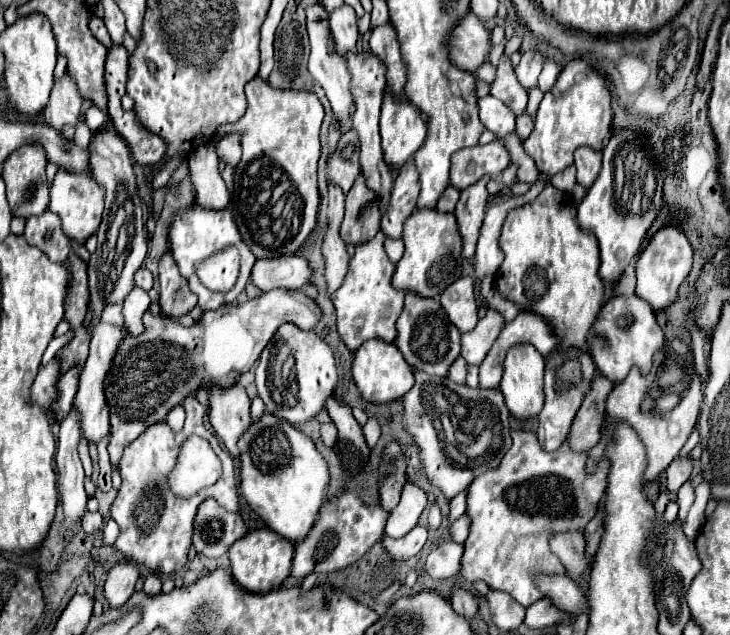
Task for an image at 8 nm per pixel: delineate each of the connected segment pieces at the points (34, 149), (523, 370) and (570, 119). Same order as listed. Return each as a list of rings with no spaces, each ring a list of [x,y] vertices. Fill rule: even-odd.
[[[25,145],[5,159],[1,175],[7,183],[7,199],[9,199],[9,205],[15,217],[27,219],[31,215],[41,215],[47,209],[49,183],[45,177],[45,165],[47,165],[47,157],[41,145]]]
[[[515,345],[509,349],[505,365],[503,365],[503,379],[501,379],[501,393],[505,397],[505,405],[517,419],[531,419],[537,417],[543,409],[545,395],[543,395],[543,371],[545,371],[545,357],[537,353],[533,345]]]
[[[573,59],[561,71],[555,87],[545,93],[535,117],[535,129],[523,141],[523,147],[535,159],[539,173],[553,177],[573,163],[573,151],[577,147],[587,145],[601,151],[605,137],[611,133],[611,121],[611,93],[605,79],[585,59]]]

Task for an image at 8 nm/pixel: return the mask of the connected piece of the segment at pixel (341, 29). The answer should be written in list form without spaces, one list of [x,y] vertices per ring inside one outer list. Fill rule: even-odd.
[[[341,5],[329,15],[329,35],[333,53],[345,57],[349,51],[357,51],[357,15],[351,5]]]

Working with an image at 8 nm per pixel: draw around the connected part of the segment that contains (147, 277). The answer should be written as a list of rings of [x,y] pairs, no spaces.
[[[141,267],[137,273],[135,273],[135,283],[139,285],[139,287],[143,287],[143,289],[151,289],[153,287],[153,273],[149,271],[149,269],[145,269],[145,267]]]

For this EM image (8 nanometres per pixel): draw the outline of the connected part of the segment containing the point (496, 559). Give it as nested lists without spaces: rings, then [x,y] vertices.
[[[513,431],[513,447],[503,457],[501,465],[497,469],[491,469],[479,477],[473,479],[473,483],[467,489],[467,515],[471,519],[471,533],[465,541],[465,553],[461,559],[461,575],[467,579],[467,583],[473,583],[475,579],[485,581],[491,589],[505,591],[513,595],[513,599],[525,607],[535,603],[543,597],[543,593],[533,583],[531,569],[543,569],[543,571],[565,571],[561,561],[551,553],[547,535],[557,531],[583,531],[585,525],[595,517],[595,507],[605,493],[605,481],[609,463],[601,461],[601,467],[597,467],[597,473],[587,475],[585,473],[585,461],[587,453],[573,453],[567,443],[563,443],[557,451],[549,453],[543,451],[537,443],[537,435],[531,431]]]

